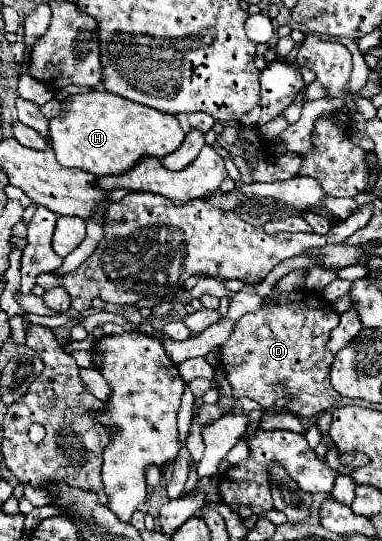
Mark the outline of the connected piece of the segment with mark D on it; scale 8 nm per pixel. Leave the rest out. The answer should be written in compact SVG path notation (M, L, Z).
M275 286L265 306L259 312L241 316L227 344L219 348L223 372L237 398L247 396L265 410L285 398L289 402L287 412L303 418L333 408L341 396L329 384L329 366L335 356L327 350L327 342L337 324L339 314L319 294L309 290L281 292Z

